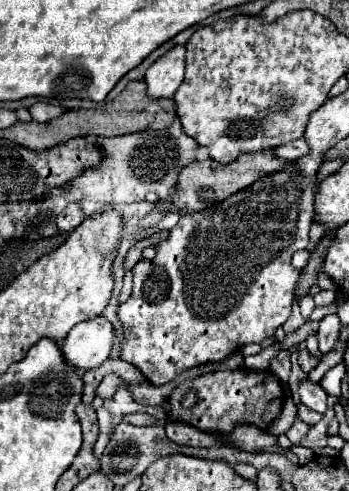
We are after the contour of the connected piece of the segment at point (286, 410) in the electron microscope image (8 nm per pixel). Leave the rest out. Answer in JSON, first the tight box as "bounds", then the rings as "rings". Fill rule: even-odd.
{"bounds":[270,399,297,435],"rings":[[[285,399],[284,401],[284,407],[282,407],[282,413],[278,415],[278,419],[270,425],[270,433],[272,435],[282,435],[282,433],[286,433],[290,427],[292,427],[292,423],[294,423],[295,418],[297,415],[297,410],[295,409],[295,403],[293,399]]]}

